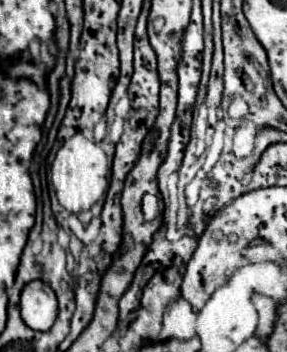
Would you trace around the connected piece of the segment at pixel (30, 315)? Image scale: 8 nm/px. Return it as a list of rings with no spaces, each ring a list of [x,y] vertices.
[[[34,280],[26,284],[26,290],[22,290],[20,298],[20,310],[22,320],[32,330],[50,330],[58,316],[58,302],[54,290],[50,290],[48,284]]]

